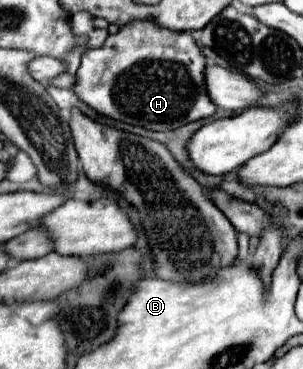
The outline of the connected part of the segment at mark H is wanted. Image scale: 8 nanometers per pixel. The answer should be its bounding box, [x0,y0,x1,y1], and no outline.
[74,21,216,131]

